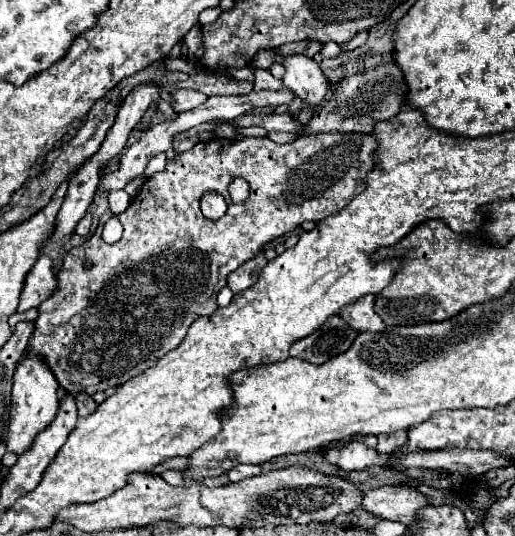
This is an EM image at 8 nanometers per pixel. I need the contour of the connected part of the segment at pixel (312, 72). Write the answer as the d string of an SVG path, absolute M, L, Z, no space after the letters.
M300 53L286 55L282 65L286 69L282 83L310 107L320 107L328 89L328 79L324 77L320 65Z

